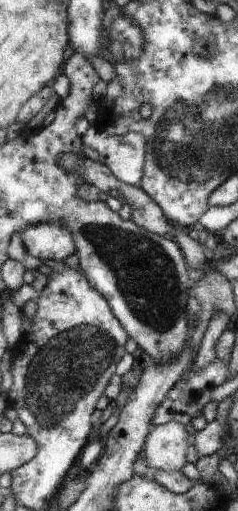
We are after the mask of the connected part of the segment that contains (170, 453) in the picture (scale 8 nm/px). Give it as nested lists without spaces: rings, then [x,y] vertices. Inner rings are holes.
[[[166,423],[151,428],[145,440],[144,454],[150,472],[179,470],[185,464],[187,432],[181,423]]]

